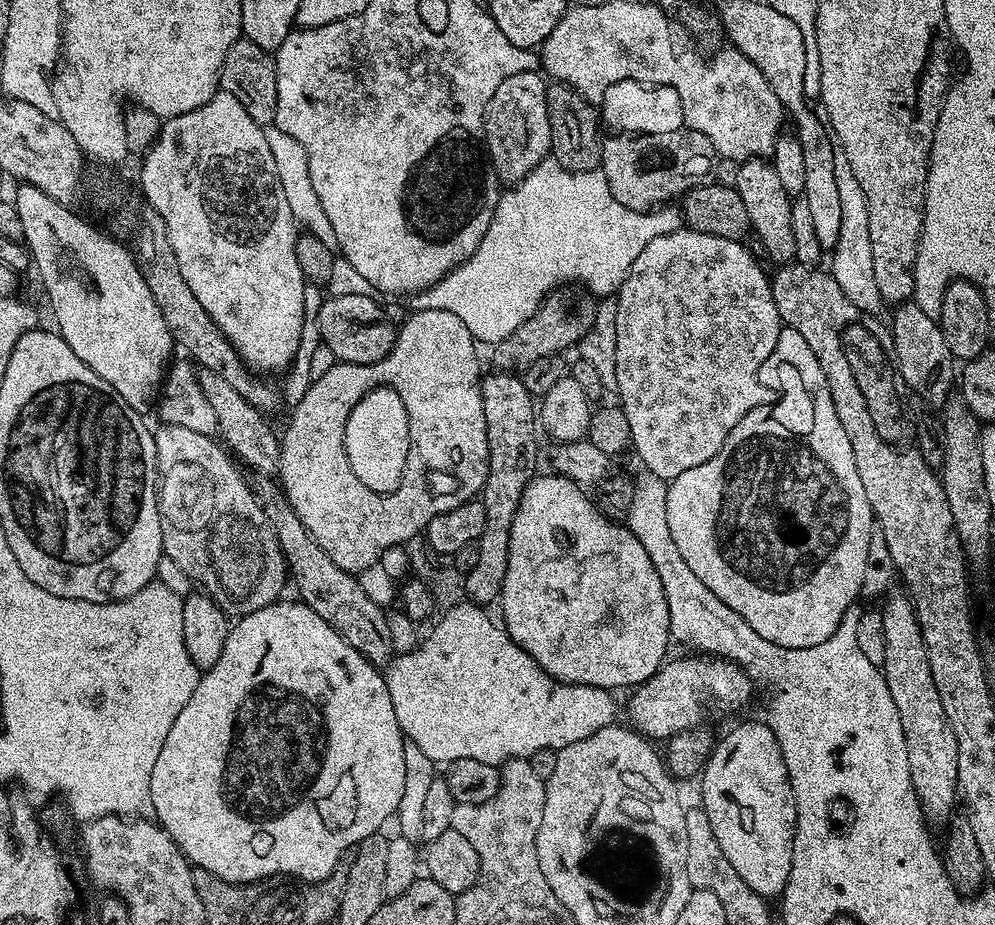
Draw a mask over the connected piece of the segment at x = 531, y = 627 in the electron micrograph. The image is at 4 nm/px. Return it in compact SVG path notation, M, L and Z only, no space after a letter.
M559 474L540 475L533 475L532 481L526 486L526 490L522 494L522 502L518 502L514 522L510 526L510 550L506 562L504 592L507 595L516 596L516 604L505 606L502 627L510 634L510 638L515 644L520 644L530 658L534 658L534 662L538 662L538 666L542 666L542 670L546 670L546 674L550 674L555 680L562 681L563 684L585 684L605 690L617 690L616 688L631 690L637 684L649 680L669 655L668 607L662 590L662 582L658 578L658 570L654 570L654 566L650 562L650 554L646 554L642 542L638 542L638 538L634 538L632 531L623 523L615 524L614 521L607 520L588 501L588 496L584 493L587 491L581 485L575 484L574 481L567 480L566 477Z

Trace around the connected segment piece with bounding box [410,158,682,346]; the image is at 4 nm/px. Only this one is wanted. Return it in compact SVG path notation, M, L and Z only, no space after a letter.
M546 158L542 162L538 162L538 166L534 166L534 170L530 174L526 174L526 178L517 180L501 195L494 214L490 218L490 226L486 226L486 234L482 238L482 242L478 242L478 248L474 250L474 254L470 254L468 260L463 260L457 268L447 272L426 291L415 293L410 300L410 303L413 304L411 307L416 310L422 308L426 310L450 310L450 314L458 314L458 318L462 318L462 322L466 322L466 330L470 330L473 340L481 345L494 346L505 340L510 334L514 334L514 330L518 330L518 326L522 326L522 322L526 322L526 318L530 318L538 311L540 303L547 298L549 292L567 285L564 284L567 280L581 280L585 284L581 285L596 298L608 298L619 292L630 266L634 266L634 258L638 258L638 254L642 254L642 250L646 250L646 245L649 242L654 242L654 238L658 238L662 234L677 232L681 227L682 217L677 207L661 206L650 212L635 212L622 206L622 202L618 202L618 198L614 198L614 194L610 194L610 182L606 182L603 167L585 172L571 172L562 167L554 158Z

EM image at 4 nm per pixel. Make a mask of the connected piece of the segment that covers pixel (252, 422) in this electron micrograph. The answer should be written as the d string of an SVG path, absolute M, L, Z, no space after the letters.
M200 368L198 375L202 394L206 394L206 402L210 402L210 407L214 409L219 439L226 445L227 451L241 465L246 464L253 468L257 477L275 477L280 467L280 440L277 433L276 436L272 433L272 428L267 422L269 419L265 413L250 406L250 402L246 402L246 398L242 398L242 394L238 394L238 390L234 390L234 386L230 386L230 382L218 378L218 374Z

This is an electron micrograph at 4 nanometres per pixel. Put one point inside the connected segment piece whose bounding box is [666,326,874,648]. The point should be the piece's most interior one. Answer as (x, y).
(777, 524)

